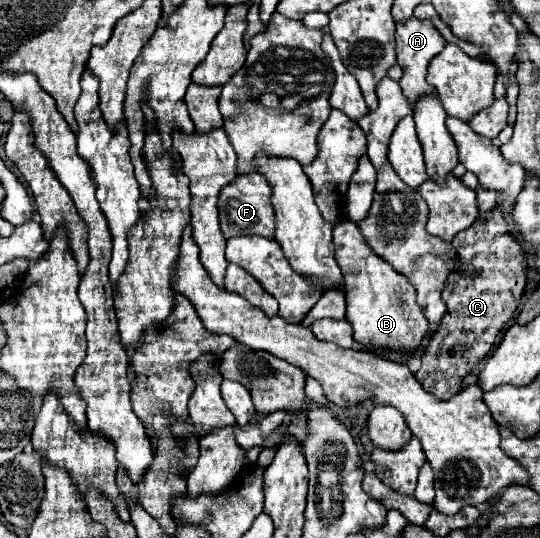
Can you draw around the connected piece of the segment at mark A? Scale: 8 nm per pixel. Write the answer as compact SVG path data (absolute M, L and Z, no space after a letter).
M411 16L411 18L405 18L403 22L397 22L397 36L395 38L397 38L397 64L403 68L403 78L399 80L399 84L403 88L403 94L407 96L407 100L413 106L421 94L435 92L435 88L431 88L431 84L427 84L427 80L425 80L427 64L433 56L437 56L445 48L447 42L441 36L441 32L435 28L433 20L429 20L429 18L421 20L417 16Z

